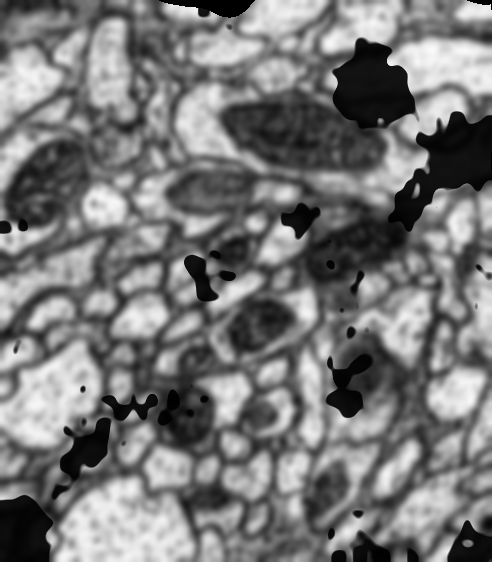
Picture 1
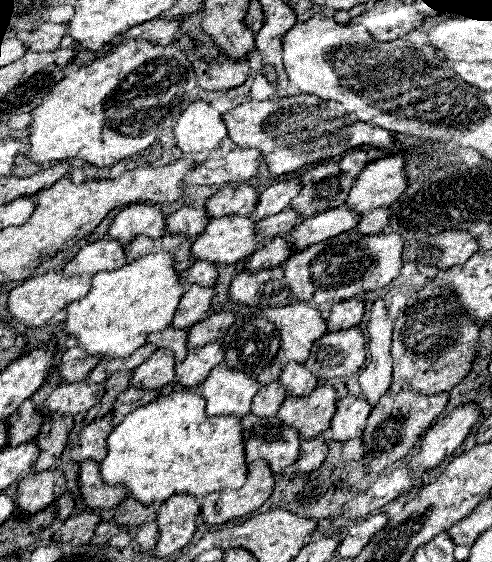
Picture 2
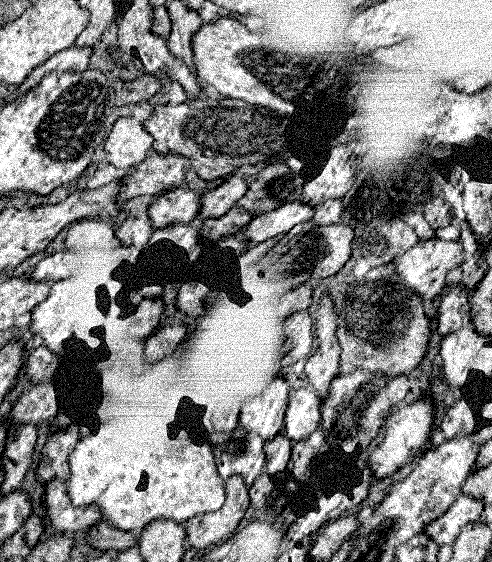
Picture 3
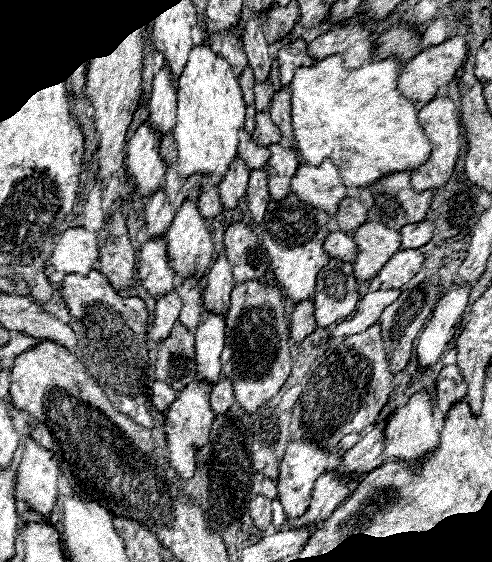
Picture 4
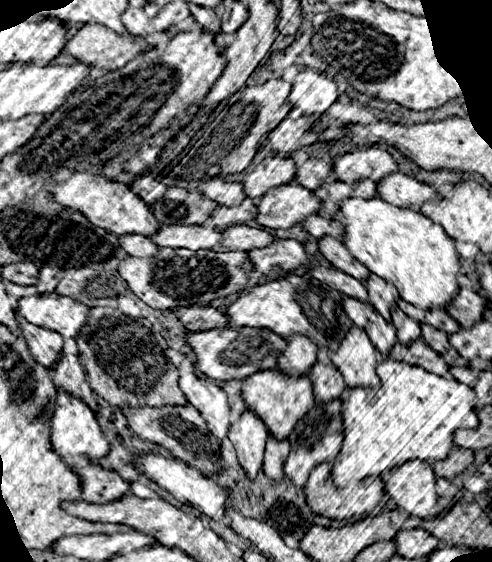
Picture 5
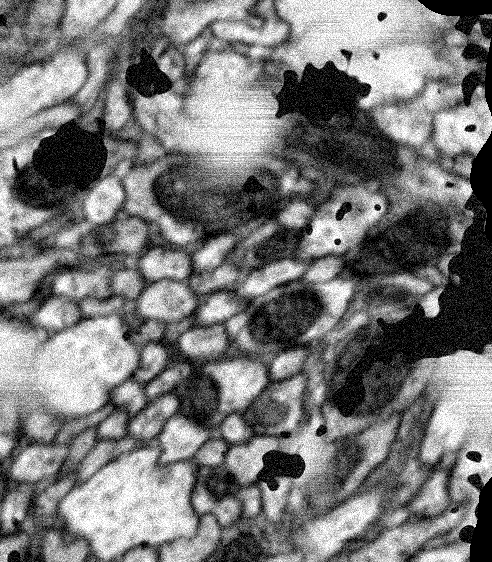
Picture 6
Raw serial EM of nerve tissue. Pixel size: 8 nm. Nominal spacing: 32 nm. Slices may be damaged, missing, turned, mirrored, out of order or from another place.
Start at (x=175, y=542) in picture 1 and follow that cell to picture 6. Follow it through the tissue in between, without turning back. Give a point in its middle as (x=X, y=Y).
(x=130, y=502)

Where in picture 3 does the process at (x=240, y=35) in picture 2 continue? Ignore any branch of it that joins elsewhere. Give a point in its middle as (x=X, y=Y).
(x=134, y=16)

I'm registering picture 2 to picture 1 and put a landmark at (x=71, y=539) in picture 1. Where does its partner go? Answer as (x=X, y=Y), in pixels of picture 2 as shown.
(x=120, y=451)

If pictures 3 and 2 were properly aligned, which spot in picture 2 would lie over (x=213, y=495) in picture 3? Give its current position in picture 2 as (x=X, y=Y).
(x=237, y=474)

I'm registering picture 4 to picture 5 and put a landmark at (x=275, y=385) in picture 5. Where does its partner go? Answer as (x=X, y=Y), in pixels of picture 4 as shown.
(x=363, y=261)

